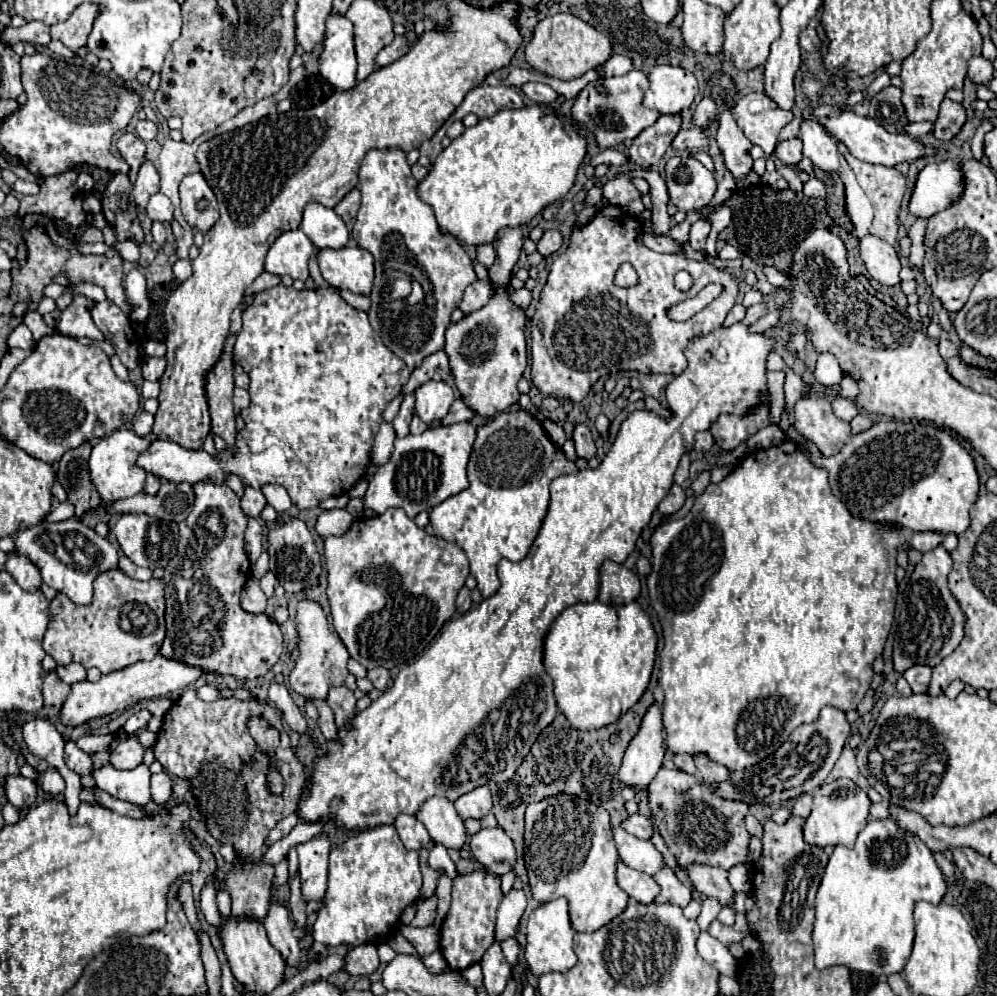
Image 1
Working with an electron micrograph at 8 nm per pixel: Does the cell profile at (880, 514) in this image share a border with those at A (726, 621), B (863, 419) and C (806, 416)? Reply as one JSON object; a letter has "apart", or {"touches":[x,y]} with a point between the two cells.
{"A":{"touches":[840,499]},"B":{"touches":[865,429]},"C":{"touches":[832,454]}}

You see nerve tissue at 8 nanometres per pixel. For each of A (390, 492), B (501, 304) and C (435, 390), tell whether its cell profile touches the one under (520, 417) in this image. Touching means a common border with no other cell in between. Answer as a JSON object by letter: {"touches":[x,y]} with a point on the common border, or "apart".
{"A":{"touches":[465,472]},"B":{"touches":[496,414]},"C":"apart"}

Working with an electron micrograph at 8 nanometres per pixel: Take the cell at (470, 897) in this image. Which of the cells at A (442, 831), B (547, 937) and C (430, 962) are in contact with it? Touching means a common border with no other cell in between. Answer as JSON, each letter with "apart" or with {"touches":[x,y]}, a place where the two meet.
{"A":"apart","B":"apart","C":{"touches":[444,958]}}

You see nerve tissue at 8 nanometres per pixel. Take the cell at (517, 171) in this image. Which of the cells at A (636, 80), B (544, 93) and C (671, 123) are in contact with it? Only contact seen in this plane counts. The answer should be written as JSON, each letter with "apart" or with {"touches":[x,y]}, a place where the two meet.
{"A":{"touches":[575,125]},"B":{"touches":[543,104]},"C":"apart"}

